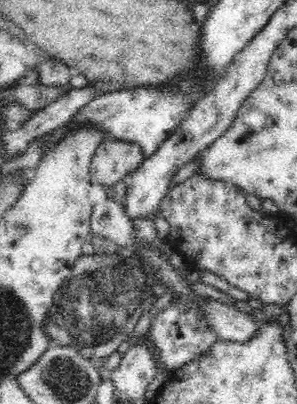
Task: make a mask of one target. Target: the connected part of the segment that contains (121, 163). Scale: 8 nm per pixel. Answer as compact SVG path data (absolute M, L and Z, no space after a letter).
M103 140L91 162L90 180L109 188L121 186L124 178L136 170L144 159L144 151L136 143Z

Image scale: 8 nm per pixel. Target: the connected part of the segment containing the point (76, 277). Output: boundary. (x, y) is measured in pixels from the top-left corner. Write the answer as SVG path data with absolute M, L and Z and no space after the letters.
M112 251L108 253L95 252L92 255L82 255L76 260L70 277L62 284L54 296L54 305L46 320L47 334L51 336L51 343L58 346L70 346L80 352L82 356L97 361L118 351L122 342L130 341L134 326L140 317L149 312L158 298L167 292L167 286L157 280L154 265L146 263L142 255L133 254L124 258Z

